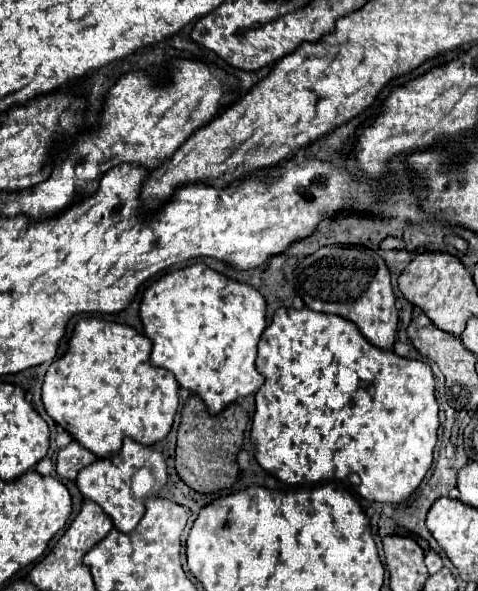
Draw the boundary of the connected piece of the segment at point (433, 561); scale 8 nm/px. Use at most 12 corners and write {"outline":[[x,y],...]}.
{"outline":[[435,550],[425,556],[429,574],[435,574],[443,568],[441,556]]}

